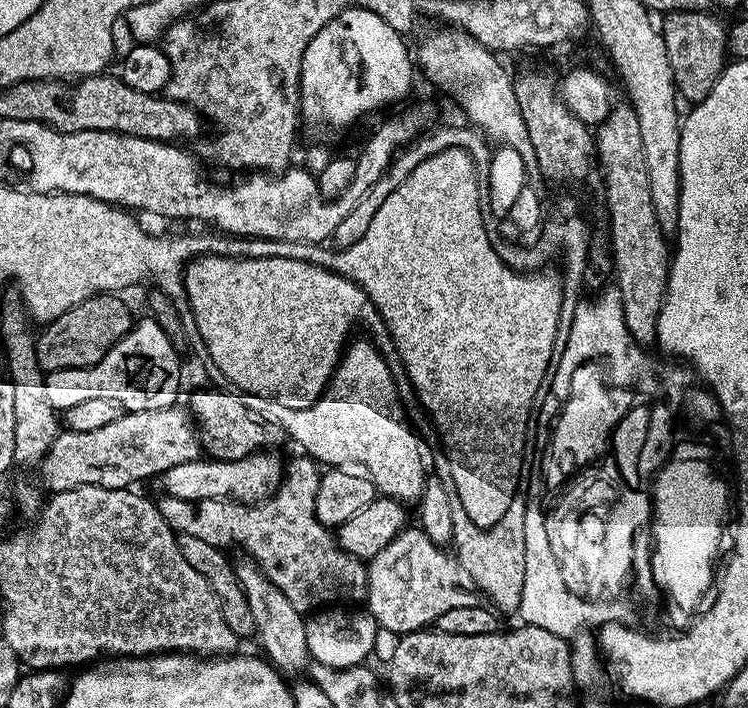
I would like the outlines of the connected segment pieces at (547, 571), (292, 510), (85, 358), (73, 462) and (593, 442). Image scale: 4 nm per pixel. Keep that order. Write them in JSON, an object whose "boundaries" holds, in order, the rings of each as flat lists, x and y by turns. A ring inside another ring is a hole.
{"boundaries":[[[534,498,527,501,525,512,525,546,526,546,526,582,522,582,522,602,520,603,519,619,524,620,525,625,533,624,542,630,550,630,550,634,571,638,585,631,585,622,592,612,576,612,580,608,580,598,566,588,562,580,562,573,559,570,559,562,554,558,550,550,549,539,546,538,546,508,539,504]],[[304,454,300,460,300,484,291,478,281,480,279,488,266,500,259,502,241,502,238,500,187,500,161,495,158,507,162,518,177,534,190,534,202,538,223,550,237,544,244,551,243,555,252,560,264,571,264,576,290,598,290,606,305,614,327,609,329,606,356,606,368,599,368,565,365,561,342,550,336,542,333,529,318,520,315,514,315,499,318,495,322,468,311,456]],[[116,294,92,296,66,310,51,324,43,325,35,337,36,357,45,373,88,368,97,364,134,326,134,315]],[[187,407,151,408,124,412,114,422,109,422,98,430,61,431,44,456,44,462,39,465,38,472,44,475,42,484,49,493,65,492,82,486,131,489,139,480,148,480,151,476,163,477,164,472,170,470,170,466,182,466,182,462,198,460,201,456,202,445,198,429]],[[591,362,579,366,574,372,572,388,567,399,563,401,563,407,556,416,550,432,552,453,549,454,548,465,544,468,544,480,550,487,556,488,561,483,560,488,573,474,591,465,603,448,605,450,609,447,610,437,622,412,620,404,627,405,628,396,627,391,617,391,609,385,599,363]]]}

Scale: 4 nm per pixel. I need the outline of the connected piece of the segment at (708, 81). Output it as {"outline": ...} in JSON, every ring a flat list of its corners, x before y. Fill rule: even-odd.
{"outline":[[682,10,681,12,670,12,663,17,662,31,664,41,666,42,666,54,670,58,670,66,674,70,674,82,676,91,681,97,684,96,691,102,704,100,714,90,714,82,724,72,726,65,730,60,729,33,726,28,720,25,720,20,716,16,711,16,711,11,690,11]]}

